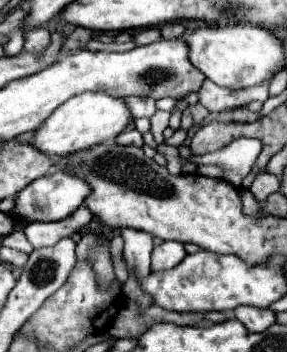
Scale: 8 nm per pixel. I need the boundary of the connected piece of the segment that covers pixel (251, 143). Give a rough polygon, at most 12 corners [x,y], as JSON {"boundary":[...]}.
{"boundary":[[238,139],[210,155],[190,155],[190,163],[218,163],[224,179],[240,187],[262,143]]}

